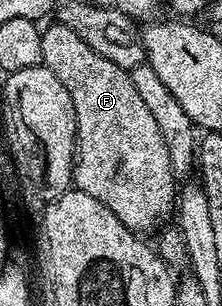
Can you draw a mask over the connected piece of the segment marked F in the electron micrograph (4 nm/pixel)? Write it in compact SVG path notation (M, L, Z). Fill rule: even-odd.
M58 21L53 22L53 27L47 28L45 26L41 30L40 40L42 41L42 57L44 58L43 66L48 67L50 73L54 73L54 77L58 77L58 81L62 81L62 85L66 85L66 93L70 93L70 97L74 101L74 109L76 110L76 158L72 168L72 182L75 190L90 193L90 197L94 197L94 201L102 201L102 205L106 205L106 209L110 209L110 213L114 213L114 217L118 217L118 221L122 221L122 225L126 225L131 231L145 233L144 231L157 230L156 232L159 232L165 226L163 223L167 219L169 222L173 218L176 210L178 176L170 169L170 152L166 149L166 141L162 141L162 133L158 129L158 124L154 122L154 116L150 114L150 109L146 109L142 97L138 97L138 89L134 89L131 74L118 65L114 65L114 61L106 61L106 57L102 57L102 53L94 53L94 49L90 49L90 45L86 45L86 41L82 41L82 37L78 37L78 33L74 33L74 29L62 25Z

